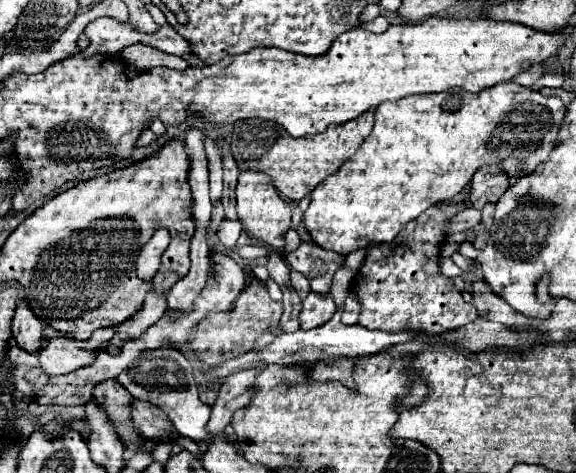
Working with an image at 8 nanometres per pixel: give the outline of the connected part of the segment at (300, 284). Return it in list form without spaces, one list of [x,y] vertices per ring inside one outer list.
[[[293,270],[290,271],[291,286],[297,291],[297,295],[304,300],[310,292],[309,281],[303,274]]]

